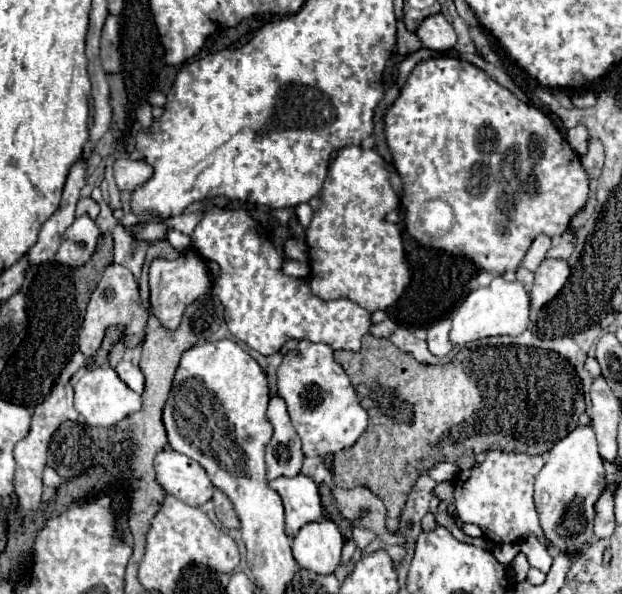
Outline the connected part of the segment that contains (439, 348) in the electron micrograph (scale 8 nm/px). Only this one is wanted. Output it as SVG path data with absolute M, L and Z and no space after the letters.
M444 318L444 320L436 322L432 328L428 328L426 342L428 342L428 348L430 348L432 354L446 356L454 348L452 342L450 342L450 338L448 338L450 328L452 328L452 320L450 318Z

